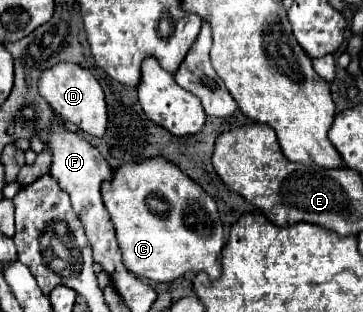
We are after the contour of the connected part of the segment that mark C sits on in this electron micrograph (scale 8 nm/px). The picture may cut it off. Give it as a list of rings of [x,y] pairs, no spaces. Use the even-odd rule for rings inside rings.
[[[146,158],[120,166],[118,170],[114,170],[114,178],[110,182],[102,182],[102,200],[116,230],[116,238],[122,250],[122,262],[138,278],[148,278],[154,282],[172,282],[186,272],[208,272],[212,280],[220,276],[224,228],[216,202],[210,194],[202,190],[200,184],[190,180],[170,160]]]

